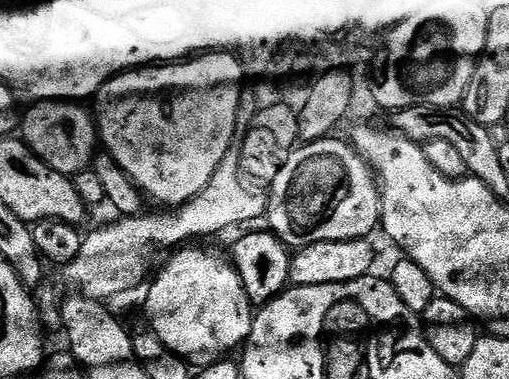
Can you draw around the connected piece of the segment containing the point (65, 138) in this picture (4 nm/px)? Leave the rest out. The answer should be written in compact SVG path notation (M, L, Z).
M44 101L35 104L35 106L35 109L27 111L26 118L24 118L23 121L21 118L21 140L26 142L27 147L29 147L49 169L54 169L57 173L65 173L67 175L83 172L83 170L93 162L96 156L96 150L100 145L100 134L96 128L95 118L91 116L91 114L89 117L89 115L82 110L83 106L78 103L68 101Z

